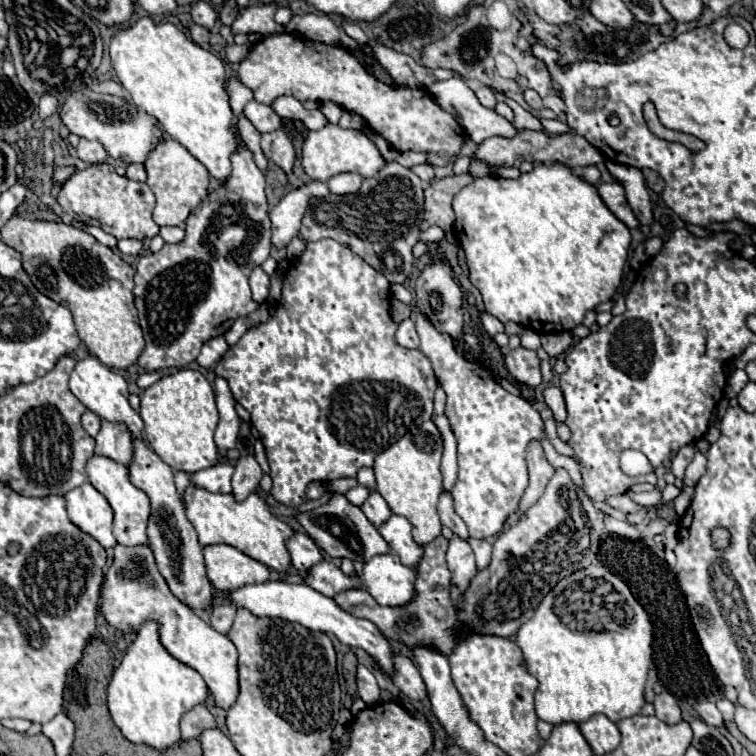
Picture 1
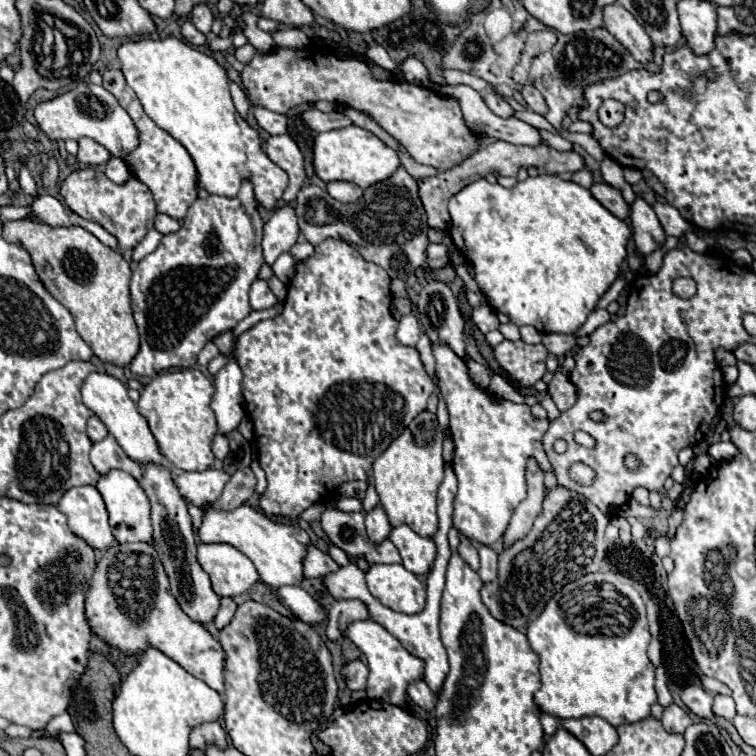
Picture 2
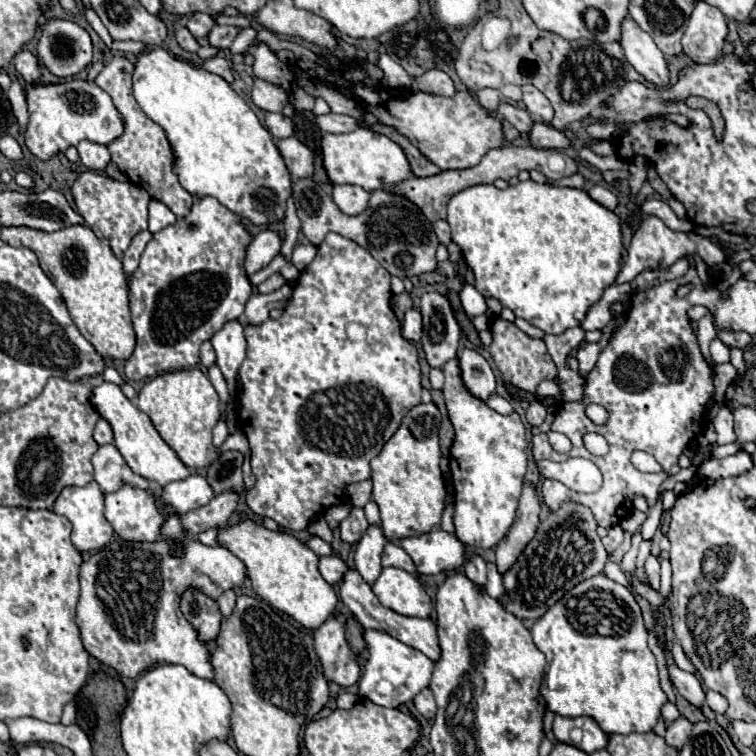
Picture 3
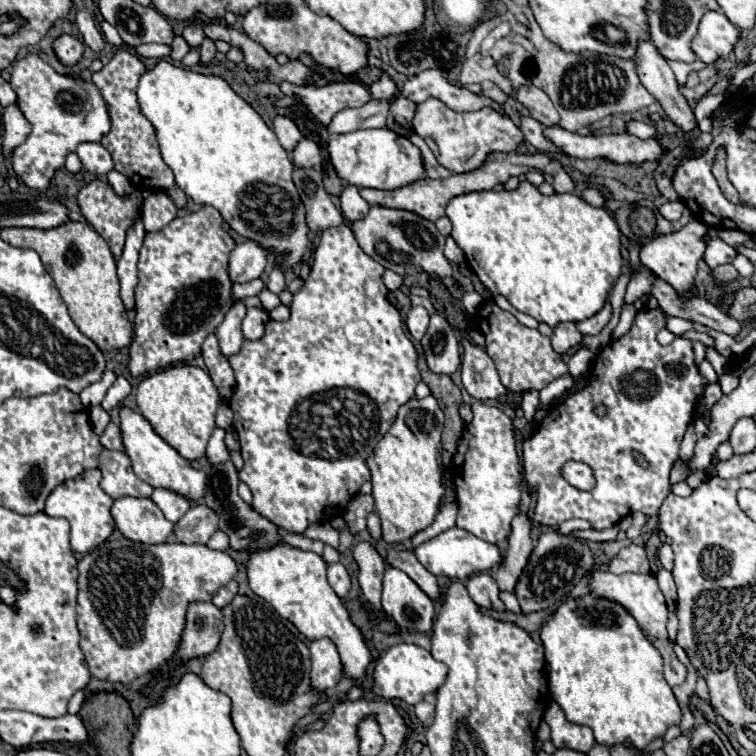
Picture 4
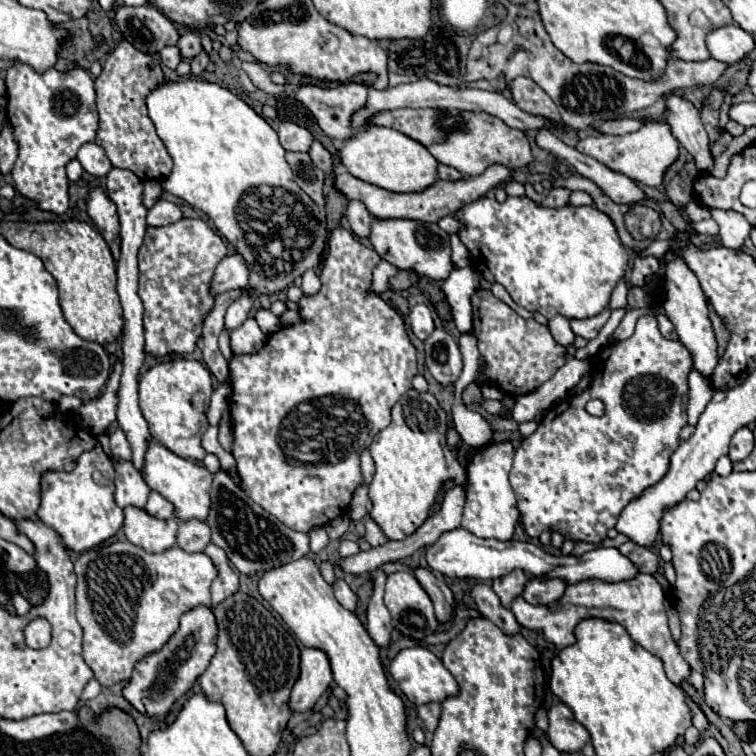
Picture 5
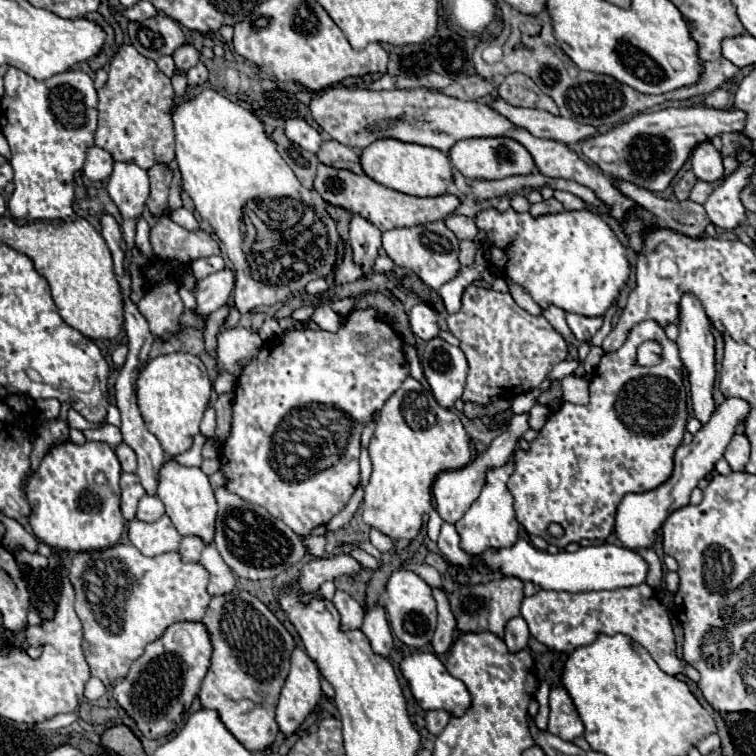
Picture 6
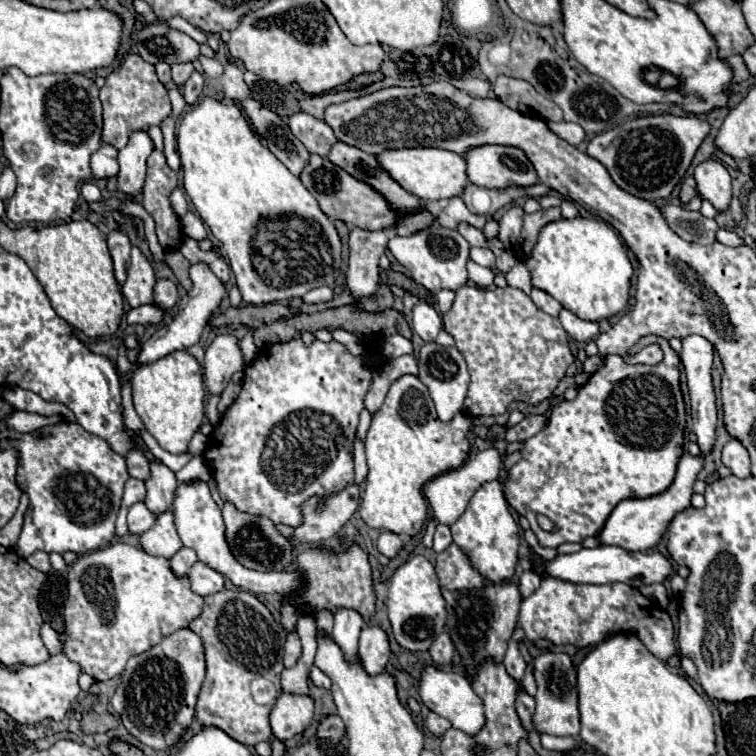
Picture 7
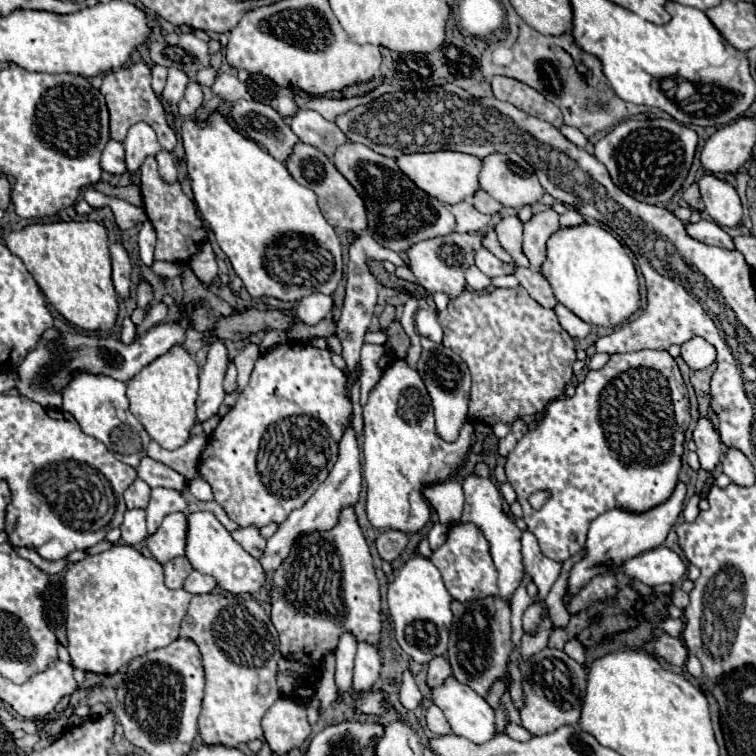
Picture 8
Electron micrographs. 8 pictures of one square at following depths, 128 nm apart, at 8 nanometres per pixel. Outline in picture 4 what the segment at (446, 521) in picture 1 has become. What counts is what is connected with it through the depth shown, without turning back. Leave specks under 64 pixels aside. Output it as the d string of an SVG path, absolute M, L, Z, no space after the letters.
M478 572L468 578L466 582L470 598L480 606L480 608L494 608L494 610L504 610L502 600L498 598L498 584L488 572Z

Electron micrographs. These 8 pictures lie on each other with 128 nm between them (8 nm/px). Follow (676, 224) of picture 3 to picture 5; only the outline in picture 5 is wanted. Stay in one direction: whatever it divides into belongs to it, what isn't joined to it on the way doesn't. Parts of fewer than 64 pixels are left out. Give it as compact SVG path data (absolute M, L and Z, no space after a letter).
M680 212L680 215L691 228L697 231L697 233L716 234L716 232L718 232L718 224L716 224L716 222L712 220L712 218L708 218L708 220L702 220L701 222L693 223L689 220L685 213Z

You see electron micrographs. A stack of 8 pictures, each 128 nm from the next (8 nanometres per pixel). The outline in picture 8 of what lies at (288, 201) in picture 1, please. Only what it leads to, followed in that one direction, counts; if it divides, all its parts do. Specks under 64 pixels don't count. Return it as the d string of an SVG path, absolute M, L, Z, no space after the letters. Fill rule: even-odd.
M204 242L198 250L198 254L194 258L190 258L190 268L194 270L196 278L210 286L214 282L214 278L218 276L218 266L216 266L216 256L212 252L212 246L210 242ZM180 316L176 322L160 322L154 328L150 328L146 334L136 338L130 346L122 344L120 340L112 338L96 338L90 334L62 334L56 328L50 328L44 332L42 340L38 342L38 348L26 356L26 360L16 368L14 380L16 390L38 402L44 408L62 408L62 394L60 388L70 380L70 374L76 370L86 370L92 374L108 374L116 380L128 382L132 376L136 376L146 364L154 362L158 356L166 354L172 346L178 346L186 338L186 330L192 326L188 316Z

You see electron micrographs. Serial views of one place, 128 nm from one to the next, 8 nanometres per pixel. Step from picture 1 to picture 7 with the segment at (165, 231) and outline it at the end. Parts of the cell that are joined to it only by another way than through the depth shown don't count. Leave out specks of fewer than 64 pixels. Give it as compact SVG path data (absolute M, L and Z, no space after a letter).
M188 212L188 214L180 220L180 226L182 226L182 232L184 232L186 236L194 238L194 240L202 240L202 238L206 238L204 222L202 222L196 214L192 214L192 212Z

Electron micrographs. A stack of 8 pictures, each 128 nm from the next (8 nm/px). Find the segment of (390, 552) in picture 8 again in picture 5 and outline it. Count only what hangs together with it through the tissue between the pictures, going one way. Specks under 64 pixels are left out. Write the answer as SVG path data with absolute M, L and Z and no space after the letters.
M372 518L366 520L366 536L364 538L368 540L370 546L380 546L380 544L388 542L388 538L384 536L384 532L378 528L378 524Z

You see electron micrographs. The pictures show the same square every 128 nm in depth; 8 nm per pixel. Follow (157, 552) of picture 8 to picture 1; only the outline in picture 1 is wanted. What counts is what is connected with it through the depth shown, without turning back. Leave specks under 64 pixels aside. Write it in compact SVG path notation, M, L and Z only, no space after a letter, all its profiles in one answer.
M94 454L88 462L86 462L86 474L88 474L88 482L100 492L104 494L104 498L108 500L108 504L114 510L114 536L118 540L118 544L122 546L140 546L140 544L148 544L146 538L146 524L148 524L148 516L150 516L150 500L148 496L136 488L130 478L128 478L128 470L124 464L118 464L106 456L98 456Z

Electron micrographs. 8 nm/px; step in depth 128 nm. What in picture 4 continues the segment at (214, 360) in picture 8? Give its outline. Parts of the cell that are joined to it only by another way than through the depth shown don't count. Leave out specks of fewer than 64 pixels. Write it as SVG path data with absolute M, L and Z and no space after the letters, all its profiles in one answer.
M248 308L244 320L242 320L242 332L244 338L256 340L264 332L264 324L268 322L268 312L264 308Z

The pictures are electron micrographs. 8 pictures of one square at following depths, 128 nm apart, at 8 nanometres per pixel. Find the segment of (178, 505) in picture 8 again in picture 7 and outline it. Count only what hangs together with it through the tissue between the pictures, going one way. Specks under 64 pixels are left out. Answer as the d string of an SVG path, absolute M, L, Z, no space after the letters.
M150 462L150 478L146 480L146 506L154 512L166 512L172 508L172 498L176 490L174 472L162 462Z

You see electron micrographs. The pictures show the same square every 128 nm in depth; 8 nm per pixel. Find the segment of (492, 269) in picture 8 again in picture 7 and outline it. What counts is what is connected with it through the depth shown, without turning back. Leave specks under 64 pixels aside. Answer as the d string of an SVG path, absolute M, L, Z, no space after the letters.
M470 248L470 258L480 264L480 266L488 266L494 268L494 252L490 252L488 248Z

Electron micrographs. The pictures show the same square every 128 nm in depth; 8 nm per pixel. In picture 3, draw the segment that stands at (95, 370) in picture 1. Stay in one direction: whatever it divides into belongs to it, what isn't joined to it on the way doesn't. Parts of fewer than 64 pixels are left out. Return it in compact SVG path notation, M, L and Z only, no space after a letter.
M102 382L100 386L94 388L90 402L94 404L96 412L112 426L114 430L114 444L120 450L122 458L126 464L140 476L154 480L154 482L174 482L174 480L184 480L190 470L180 462L180 458L174 454L174 450L160 438L156 428L152 426L150 418L138 410L120 390L120 386L112 382Z

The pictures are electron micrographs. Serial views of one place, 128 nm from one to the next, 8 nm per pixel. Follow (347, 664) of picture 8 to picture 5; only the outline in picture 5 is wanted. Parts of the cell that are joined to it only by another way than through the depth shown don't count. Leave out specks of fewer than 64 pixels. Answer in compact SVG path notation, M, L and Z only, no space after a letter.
M336 578L334 584L332 584L332 588L334 588L336 600L338 600L344 608L348 608L348 610L354 610L354 608L356 608L356 594L350 590L350 586L348 586L342 578Z

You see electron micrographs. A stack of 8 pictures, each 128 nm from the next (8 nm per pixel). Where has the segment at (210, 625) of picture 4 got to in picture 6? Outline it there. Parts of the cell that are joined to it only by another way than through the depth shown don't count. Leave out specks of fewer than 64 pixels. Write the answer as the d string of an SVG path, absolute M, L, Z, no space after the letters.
M176 622L162 638L148 644L144 654L132 662L130 672L114 686L116 702L136 720L138 730L148 738L164 738L180 728L184 712L190 708L200 684L210 668L212 644L206 624Z

